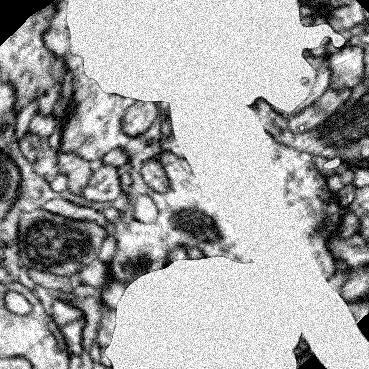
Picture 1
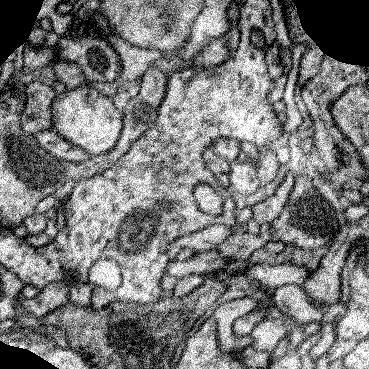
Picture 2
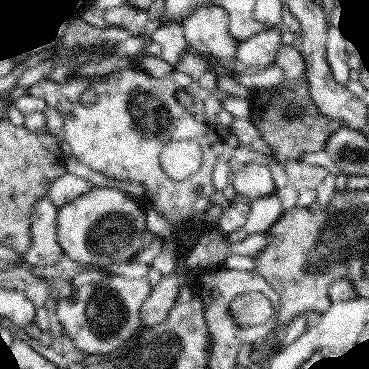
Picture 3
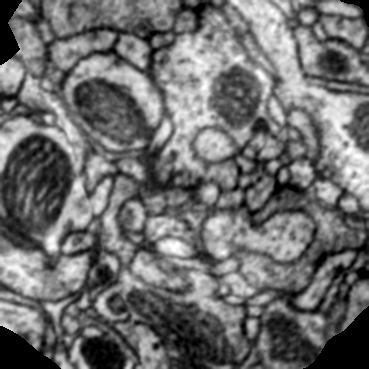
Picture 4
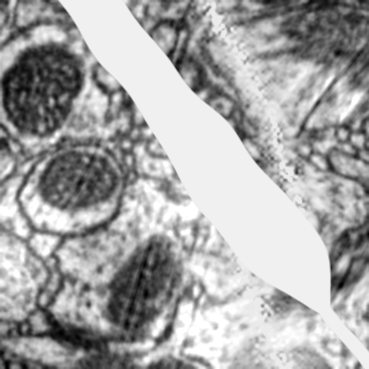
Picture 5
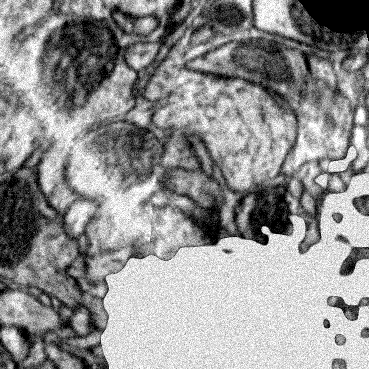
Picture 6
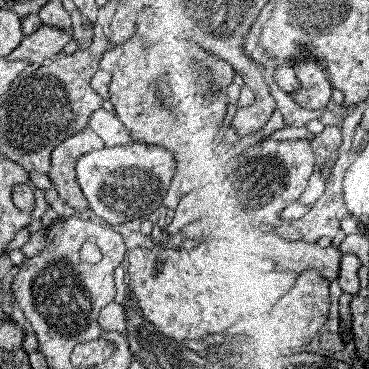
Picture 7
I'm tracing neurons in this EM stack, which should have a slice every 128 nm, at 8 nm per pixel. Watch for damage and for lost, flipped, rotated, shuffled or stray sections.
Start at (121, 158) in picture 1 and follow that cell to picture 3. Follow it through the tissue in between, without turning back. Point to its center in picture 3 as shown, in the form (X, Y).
(234, 216)

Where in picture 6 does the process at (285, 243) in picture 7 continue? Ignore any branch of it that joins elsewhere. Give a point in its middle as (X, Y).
(323, 122)

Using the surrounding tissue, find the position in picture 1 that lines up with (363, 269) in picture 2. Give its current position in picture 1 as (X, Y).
(23, 307)

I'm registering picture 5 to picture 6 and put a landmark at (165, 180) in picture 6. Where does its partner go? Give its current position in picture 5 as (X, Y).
(141, 163)

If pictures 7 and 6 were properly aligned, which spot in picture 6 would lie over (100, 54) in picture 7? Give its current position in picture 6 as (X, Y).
(76, 295)

